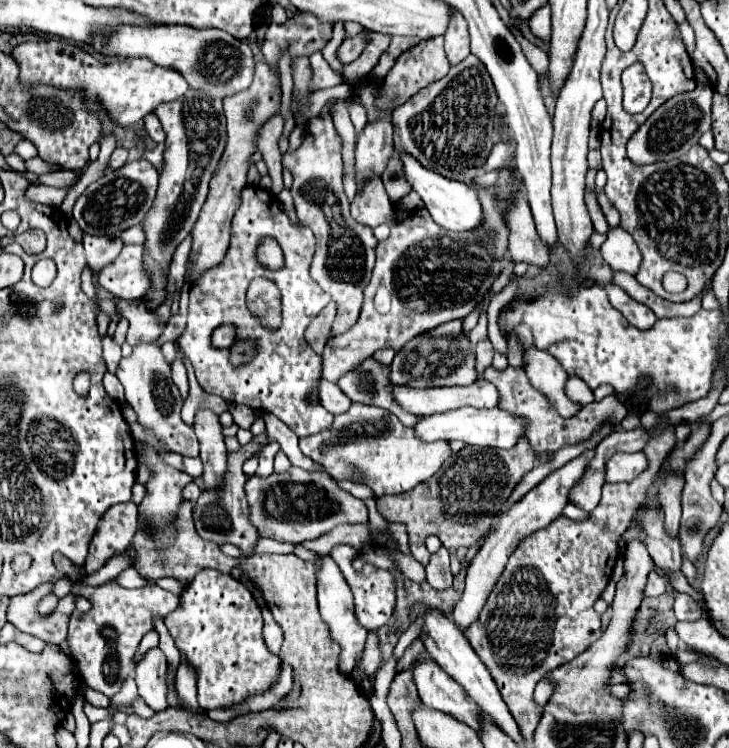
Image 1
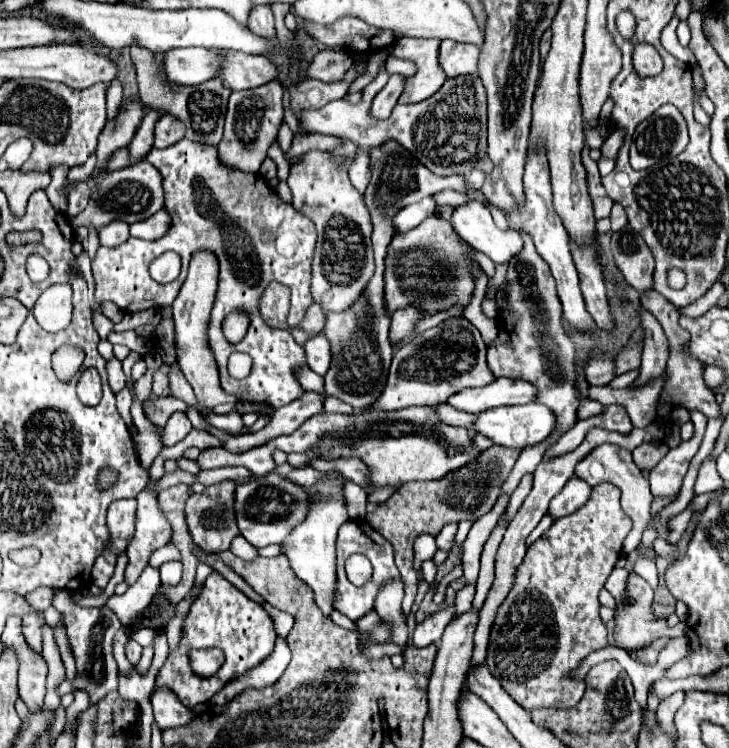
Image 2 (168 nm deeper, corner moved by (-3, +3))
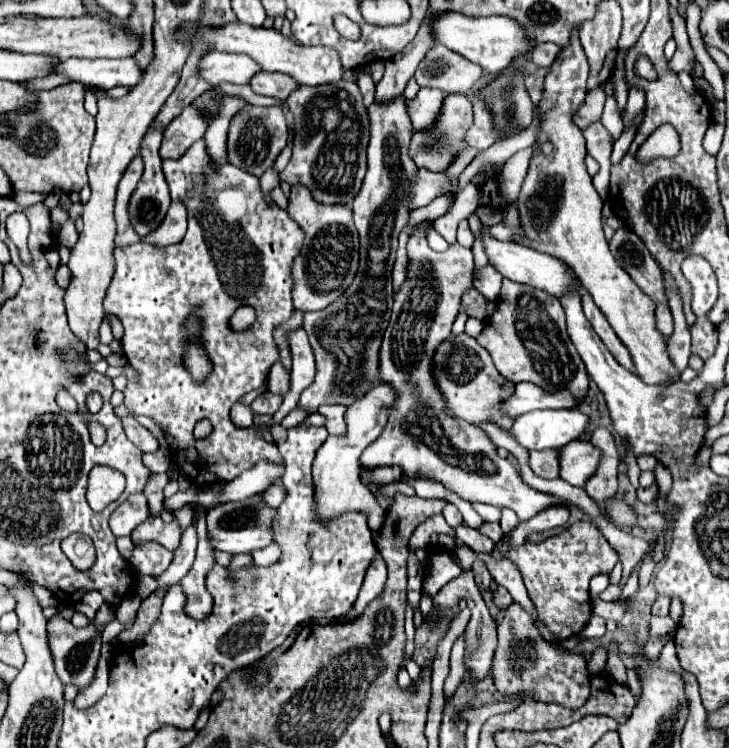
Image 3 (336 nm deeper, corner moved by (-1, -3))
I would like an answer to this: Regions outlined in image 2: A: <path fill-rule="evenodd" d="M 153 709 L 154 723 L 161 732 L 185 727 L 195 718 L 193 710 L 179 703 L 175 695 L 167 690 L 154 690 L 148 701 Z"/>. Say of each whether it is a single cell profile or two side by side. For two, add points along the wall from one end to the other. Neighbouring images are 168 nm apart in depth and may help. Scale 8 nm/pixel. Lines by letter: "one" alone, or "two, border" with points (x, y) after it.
A: one

